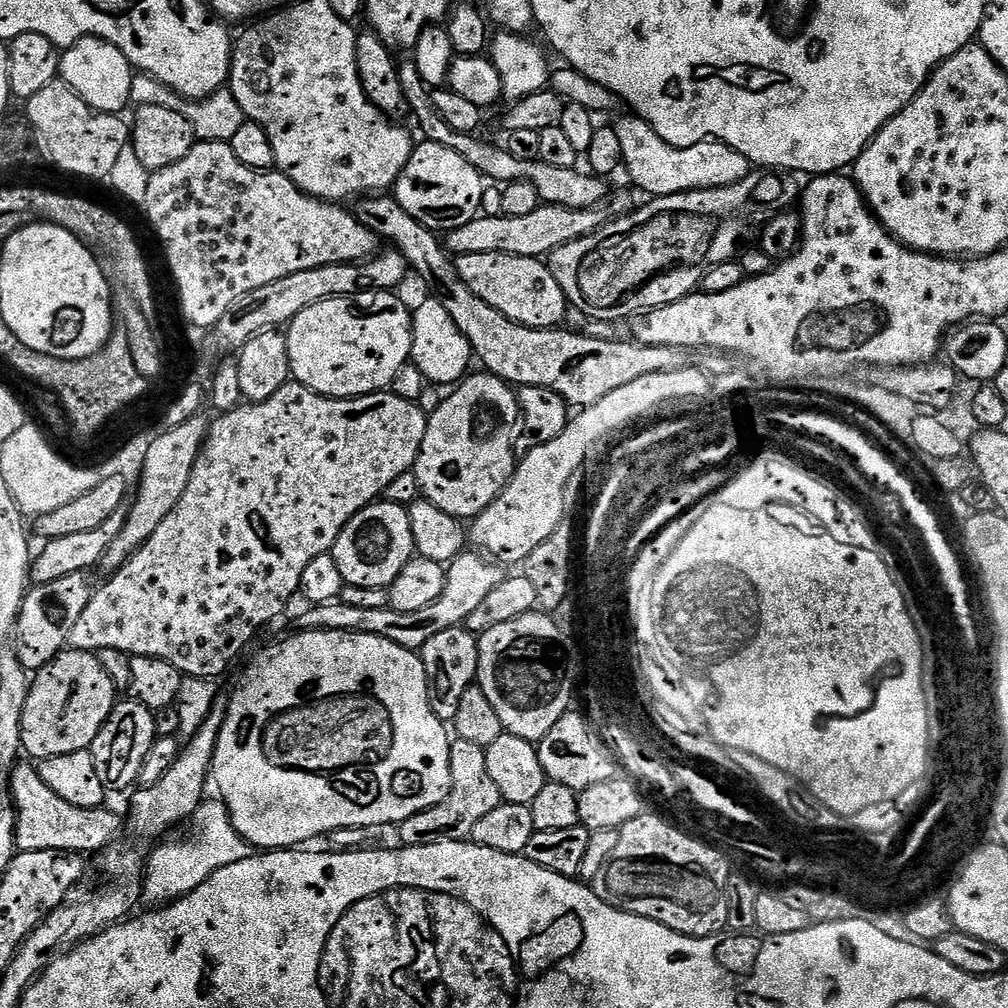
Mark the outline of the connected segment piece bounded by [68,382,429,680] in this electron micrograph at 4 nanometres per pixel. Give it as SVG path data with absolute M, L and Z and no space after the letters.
M289 382L282 386L282 390L278 390L278 394L273 394L271 398L266 398L266 402L258 402L250 404L241 403L240 407L235 408L233 412L226 412L217 415L211 421L208 429L208 436L204 439L204 448L200 451L199 458L196 459L194 470L190 474L190 482L186 486L186 494L182 494L182 498L178 498L178 506L174 506L174 510L170 510L170 514L166 514L166 518L162 518L162 526L158 526L158 530L154 530L154 534L150 534L150 538L142 545L130 559L122 565L117 572L111 573L107 577L108 581L104 585L97 587L90 598L90 606L86 606L86 610L82 610L82 618L78 618L78 622L74 626L74 630L70 630L69 645L78 652L91 652L98 654L102 650L122 650L130 657L145 656L146 658L154 658L162 662L170 662L170 666L174 666L185 677L196 676L198 679L211 680L219 678L236 659L244 652L244 647L255 638L256 632L260 632L267 626L271 620L276 620L284 612L284 607L295 597L300 591L300 583L302 582L302 573L306 570L306 565L314 562L314 558L331 553L332 548L336 545L338 534L342 534L342 530L350 522L350 518L354 518L354 514L358 514L368 504L375 504L383 497L386 486L390 486L390 482L394 482L394 478L398 478L398 474L406 474L413 471L416 459L418 458L418 450L422 446L422 438L426 438L426 426L428 425L429 413L420 409L421 405L414 400L406 398L398 398L391 390L383 392L371 392L365 396L353 396L350 400L336 400L332 396L323 396L314 390L310 390L306 386Z

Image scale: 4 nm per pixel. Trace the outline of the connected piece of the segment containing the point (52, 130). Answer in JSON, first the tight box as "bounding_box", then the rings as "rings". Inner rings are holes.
{"bounding_box":[26,82,130,180],"rings":[[[57,82],[38,90],[34,98],[26,101],[26,115],[36,127],[39,143],[48,156],[64,172],[72,176],[85,176],[88,180],[111,177],[118,154],[130,144],[130,128],[120,121],[119,115],[95,112],[69,84]]]}

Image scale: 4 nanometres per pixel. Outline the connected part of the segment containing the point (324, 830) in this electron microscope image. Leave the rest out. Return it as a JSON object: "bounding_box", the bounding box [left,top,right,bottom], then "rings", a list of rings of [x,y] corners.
{"bounding_box":[210,630,452,850],"rings":[[[300,630],[297,633],[297,636],[292,636],[289,640],[282,641],[277,648],[270,649],[257,662],[256,669],[252,672],[252,677],[237,690],[236,697],[234,695],[231,697],[224,725],[216,739],[216,749],[214,750],[210,776],[213,781],[216,779],[216,788],[220,791],[217,792],[219,799],[223,800],[224,805],[227,806],[229,818],[232,820],[234,830],[237,831],[237,834],[256,850],[292,850],[308,838],[314,838],[315,835],[320,835],[324,838],[327,837],[328,833],[337,832],[343,828],[367,828],[375,830],[375,828],[382,827],[383,824],[398,826],[406,818],[410,818],[414,814],[418,814],[422,810],[426,810],[430,806],[442,802],[442,798],[446,798],[446,794],[450,794],[450,786],[452,785],[452,778],[450,776],[450,746],[452,745],[452,740],[450,739],[450,732],[446,727],[445,721],[440,720],[438,714],[434,714],[434,710],[428,701],[426,670],[422,666],[419,655],[411,648],[403,648],[386,638],[375,636],[374,634],[358,634],[357,632],[310,632],[307,630]]]}

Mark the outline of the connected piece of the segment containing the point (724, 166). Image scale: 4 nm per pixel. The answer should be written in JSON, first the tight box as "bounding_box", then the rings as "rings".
{"bounding_box":[614,114,750,197],"rings":[[[627,114],[614,124],[618,142],[622,145],[623,171],[637,184],[641,193],[649,192],[649,197],[669,196],[679,192],[725,188],[742,182],[750,171],[748,160],[738,150],[720,143],[718,140],[703,140],[701,144],[679,148],[670,146],[635,114]]]}

